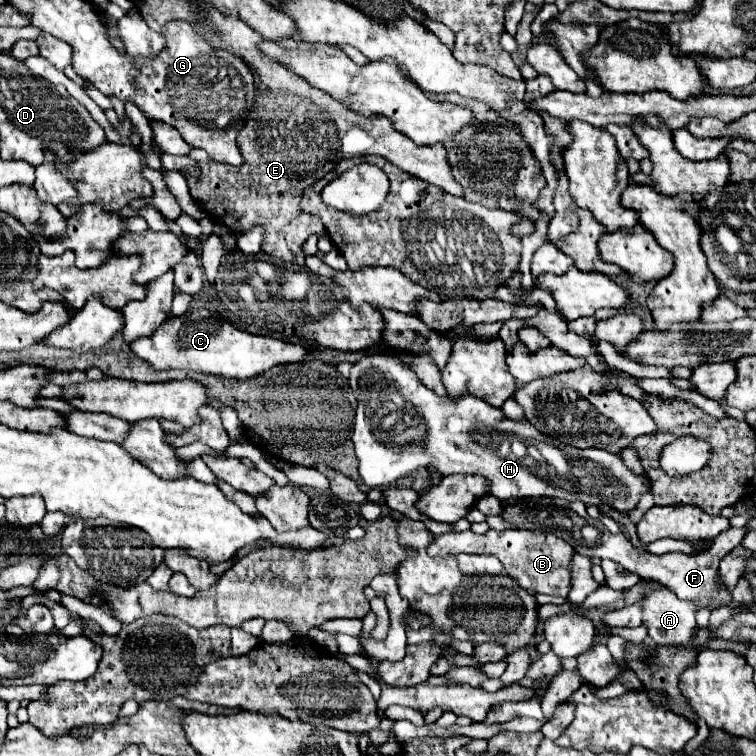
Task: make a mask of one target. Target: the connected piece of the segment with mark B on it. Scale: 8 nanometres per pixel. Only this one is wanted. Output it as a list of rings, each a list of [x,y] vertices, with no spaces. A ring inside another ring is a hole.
[[[488,530],[486,534],[466,532],[446,532],[432,538],[428,546],[428,556],[458,556],[458,554],[492,554],[496,556],[506,574],[516,580],[516,584],[532,594],[550,594],[566,598],[572,586],[570,562],[576,550],[562,538],[542,532],[542,530]]]

